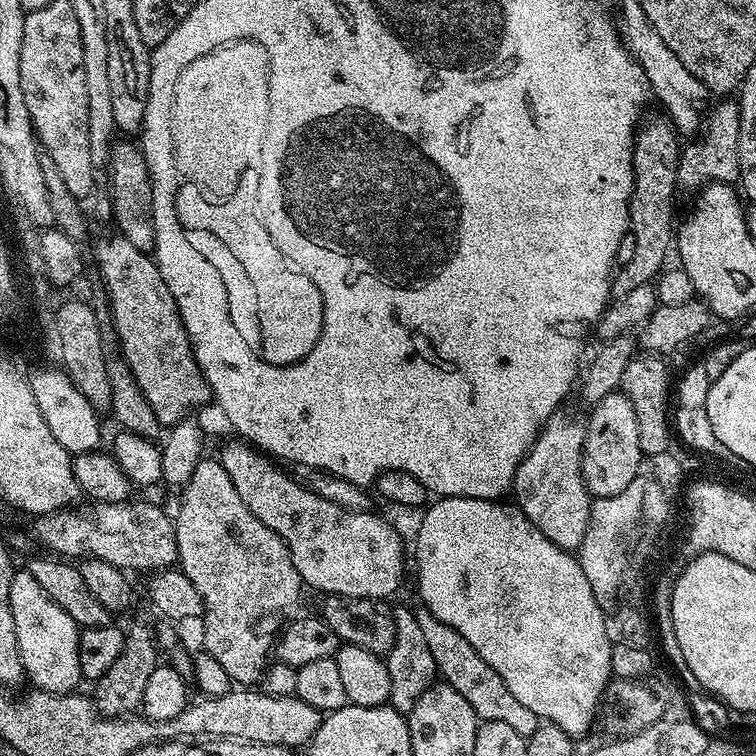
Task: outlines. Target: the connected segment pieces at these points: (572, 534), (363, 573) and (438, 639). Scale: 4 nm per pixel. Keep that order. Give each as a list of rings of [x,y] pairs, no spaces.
[[[557,410],[545,420],[535,440],[524,453],[522,462],[512,480],[511,491],[516,492],[514,503],[542,530],[554,546],[565,550],[579,549],[582,538],[586,534],[586,526],[590,518],[592,500],[588,487],[584,485],[582,462],[580,456],[584,452],[583,419],[579,420],[572,412]]]
[[[226,445],[224,453],[219,453],[218,456],[220,465],[226,470],[226,474],[230,474],[230,482],[234,482],[234,490],[238,490],[242,502],[250,506],[250,514],[254,514],[258,522],[270,526],[270,530],[274,530],[274,534],[282,538],[282,542],[290,550],[290,558],[301,581],[307,587],[309,584],[310,587],[317,588],[320,594],[349,596],[355,600],[384,600],[399,590],[400,579],[404,576],[404,544],[400,541],[399,534],[382,517],[375,516],[375,511],[372,510],[351,512],[342,506],[334,506],[334,502],[326,502],[326,498],[305,488],[299,479],[291,480],[265,453],[248,448]]]
[[[426,610],[416,612],[416,621],[418,626],[422,626],[422,634],[426,637],[426,647],[434,658],[437,673],[442,677],[443,683],[458,690],[458,694],[462,694],[462,698],[470,702],[470,706],[481,721],[501,720],[506,722],[506,726],[518,730],[518,734],[525,738],[534,734],[538,723],[534,710],[522,706],[522,702],[518,702],[518,698],[514,698],[514,694],[506,690],[506,682],[502,682],[500,675],[472,649],[470,642],[466,642],[466,638],[462,638],[458,630],[446,626],[444,622],[434,618]]]

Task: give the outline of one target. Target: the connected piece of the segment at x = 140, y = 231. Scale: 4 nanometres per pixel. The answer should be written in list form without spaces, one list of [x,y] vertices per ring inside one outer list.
[[[117,139],[108,154],[107,195],[112,201],[112,220],[116,224],[115,231],[124,236],[126,242],[138,246],[140,252],[151,253],[154,249],[154,198],[150,190],[150,174],[146,170],[146,158],[139,147],[128,140],[131,139]]]

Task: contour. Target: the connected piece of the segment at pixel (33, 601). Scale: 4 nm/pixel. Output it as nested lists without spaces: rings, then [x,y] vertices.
[[[27,570],[13,571],[8,597],[25,677],[33,680],[36,683],[33,685],[41,692],[71,693],[75,689],[72,687],[82,680],[78,660],[81,629],[74,618],[44,593]]]

